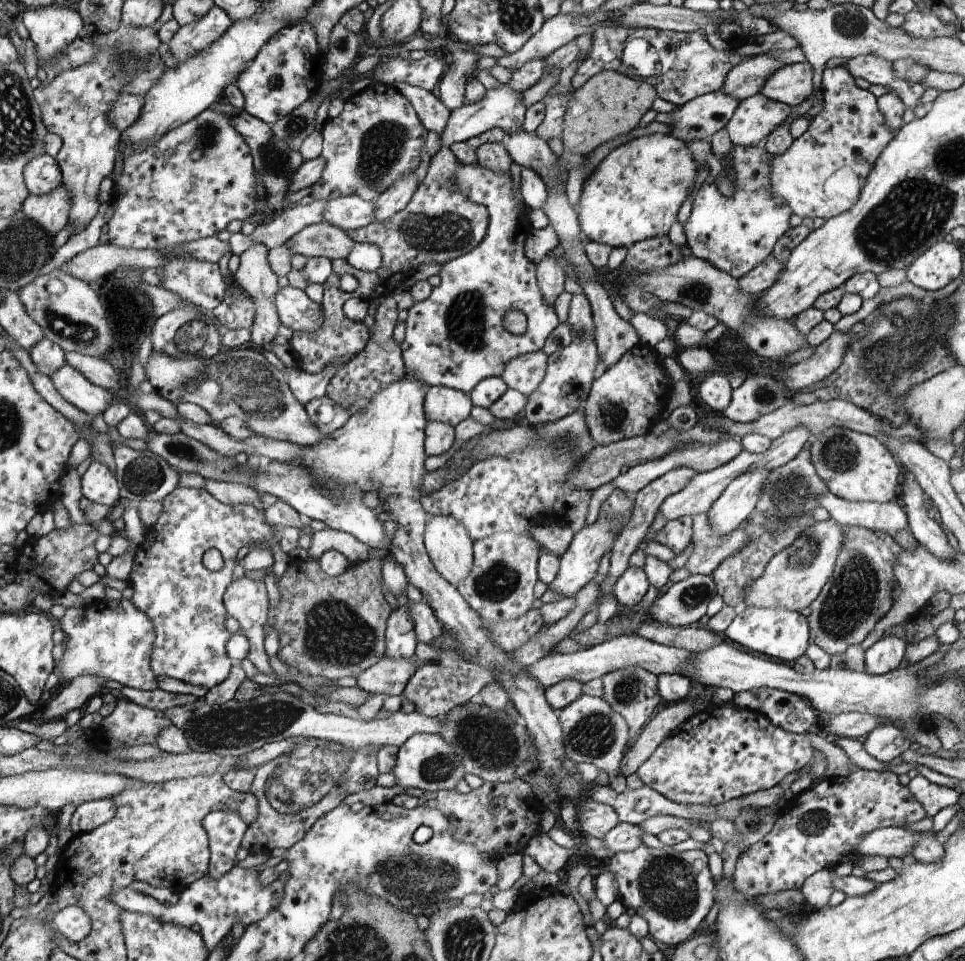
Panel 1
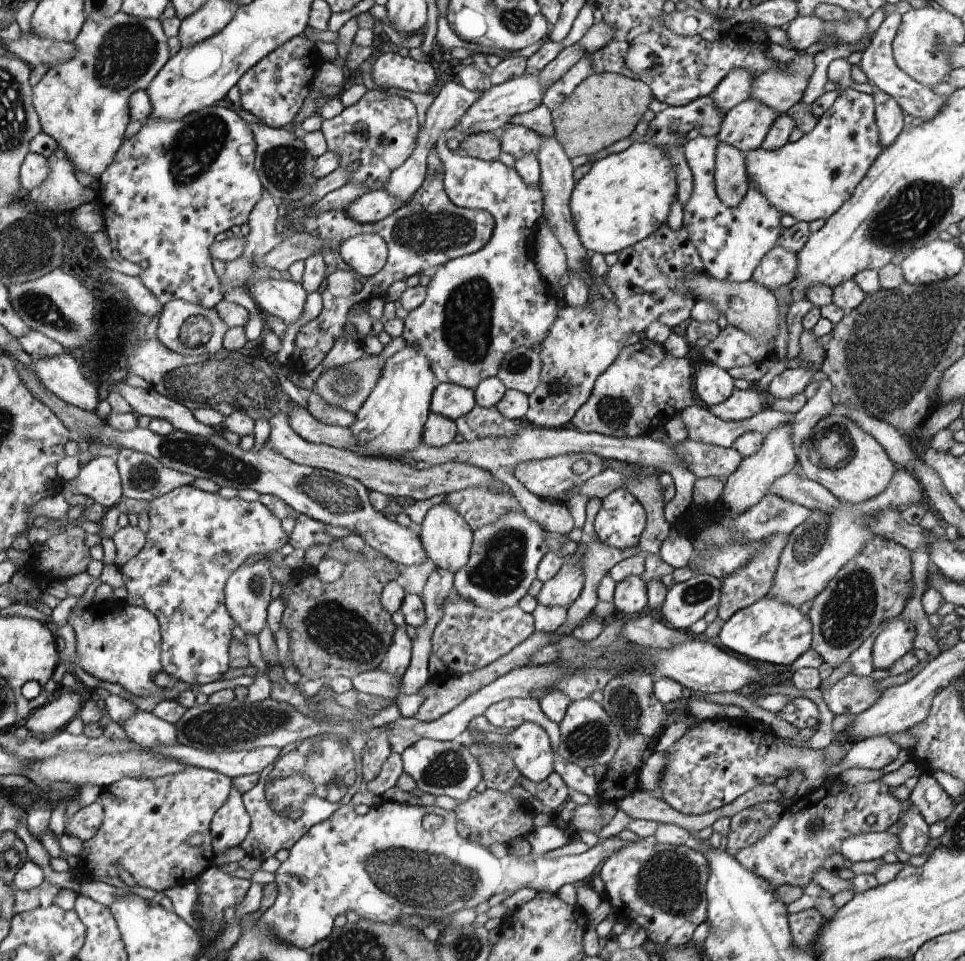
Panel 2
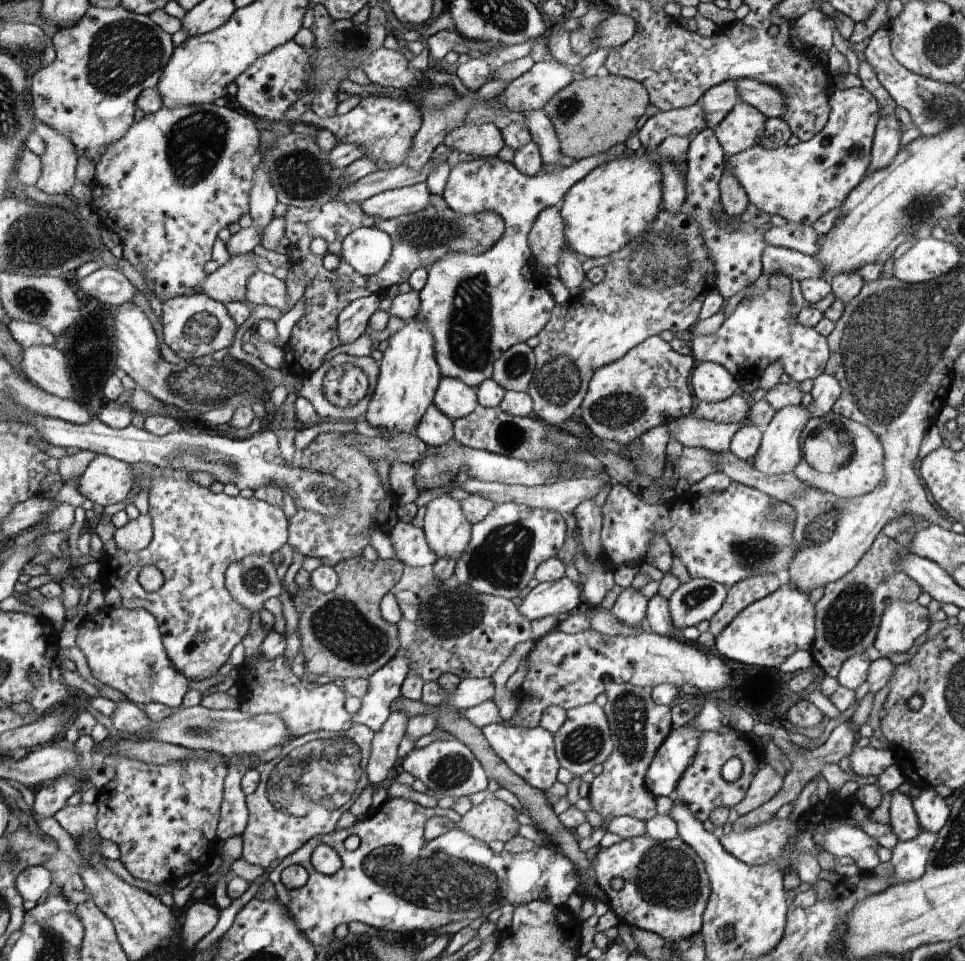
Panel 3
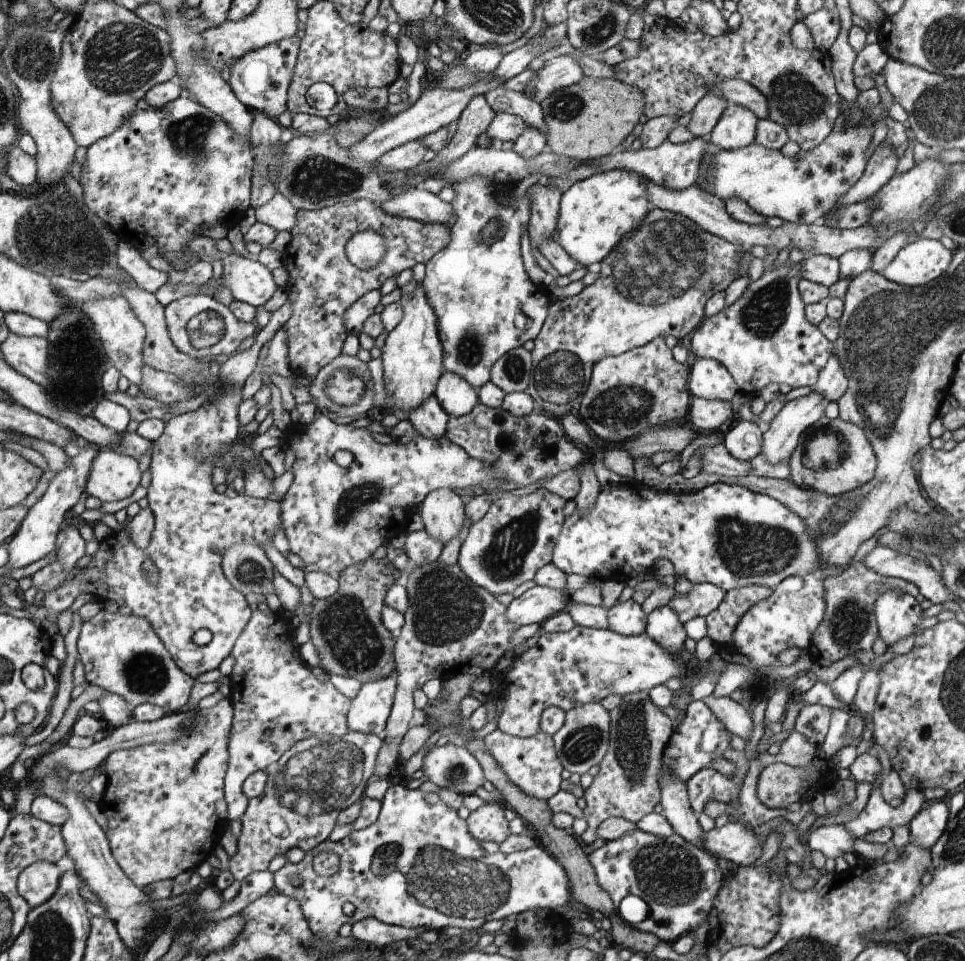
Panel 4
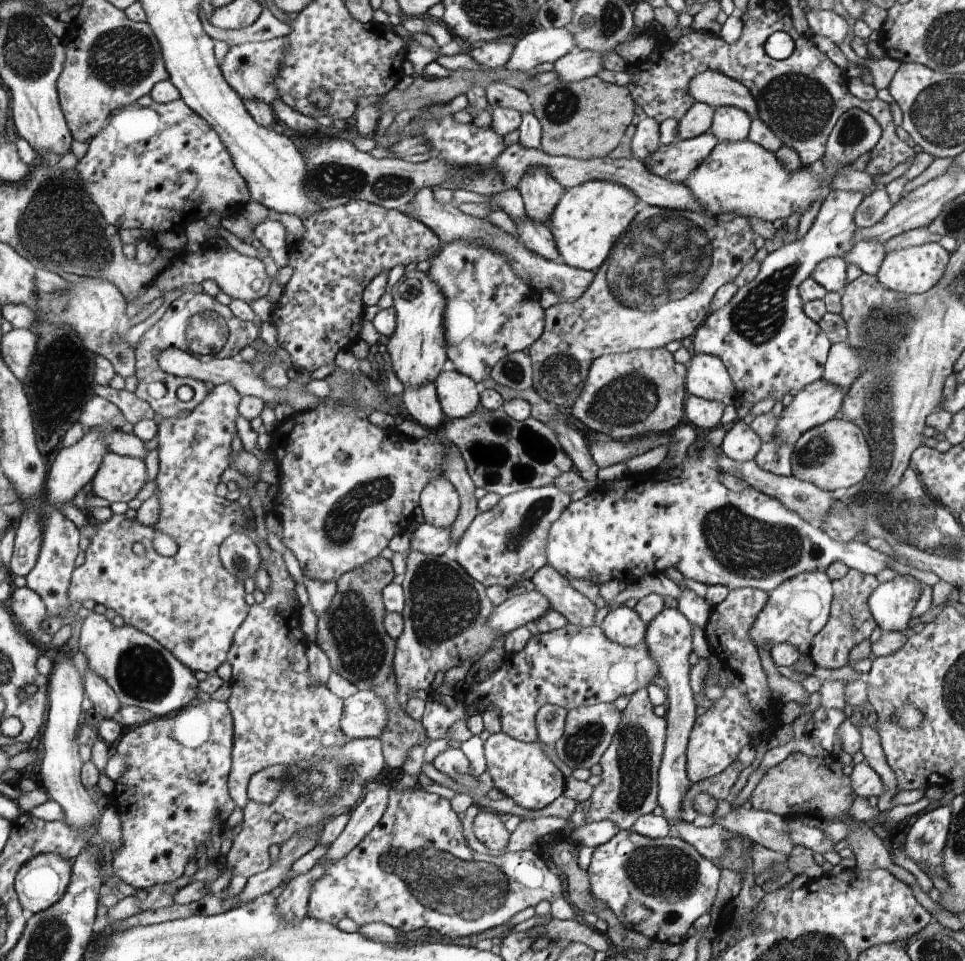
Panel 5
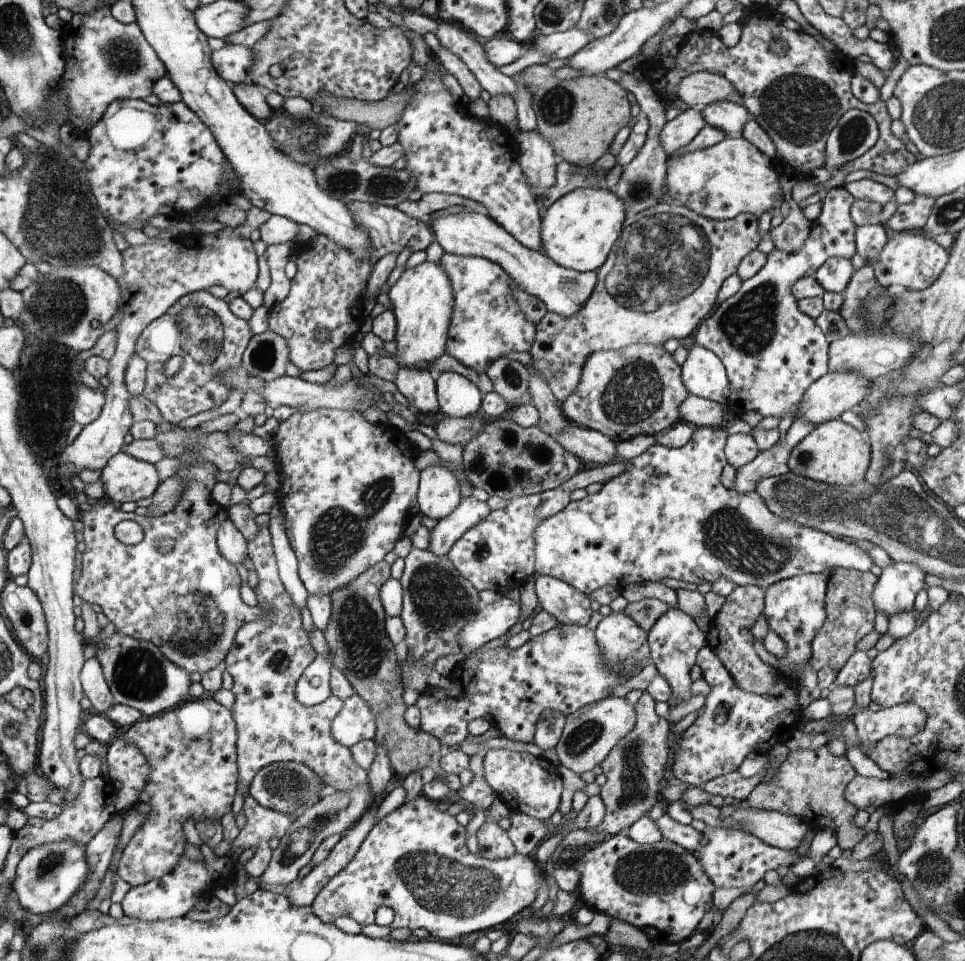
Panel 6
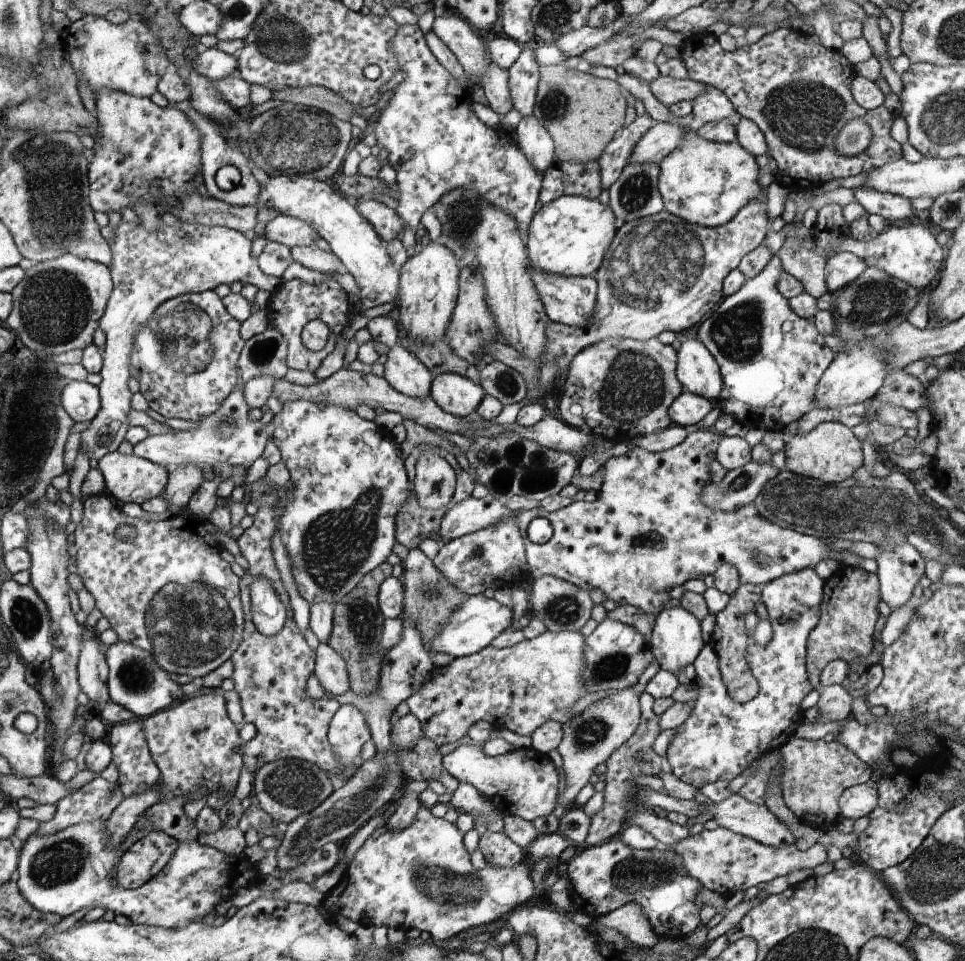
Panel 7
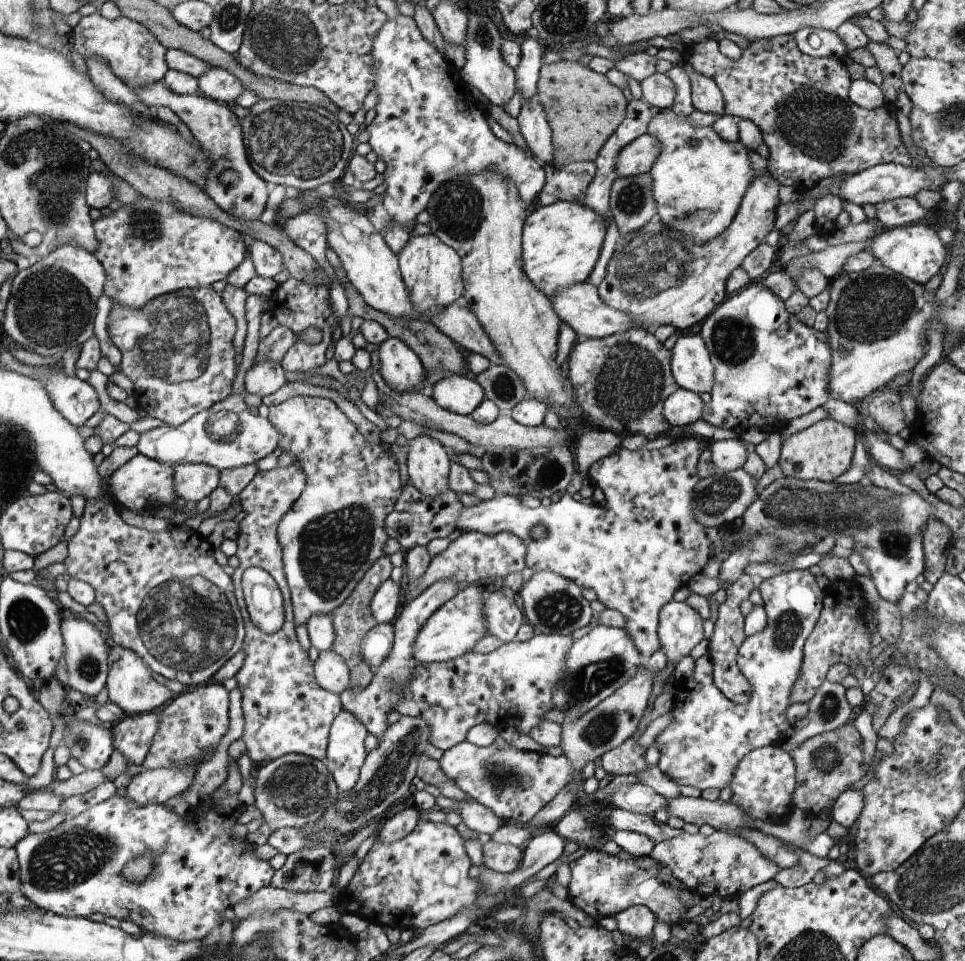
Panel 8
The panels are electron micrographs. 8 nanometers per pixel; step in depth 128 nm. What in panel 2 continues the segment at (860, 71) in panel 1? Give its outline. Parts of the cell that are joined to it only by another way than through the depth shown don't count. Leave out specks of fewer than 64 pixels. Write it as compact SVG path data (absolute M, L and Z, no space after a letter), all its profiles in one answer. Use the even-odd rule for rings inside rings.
M893 9L881 23L878 30L873 34L873 38L868 48L864 50L862 59L858 66L862 72L866 74L868 82L876 85L880 91L889 94L901 106L901 109L914 116L914 118L921 118L923 122L934 118L945 105L945 98L937 96L932 91L931 87L921 85L913 78L910 78L903 70L898 68L893 55L893 40L895 39L897 30L901 25L901 14Z

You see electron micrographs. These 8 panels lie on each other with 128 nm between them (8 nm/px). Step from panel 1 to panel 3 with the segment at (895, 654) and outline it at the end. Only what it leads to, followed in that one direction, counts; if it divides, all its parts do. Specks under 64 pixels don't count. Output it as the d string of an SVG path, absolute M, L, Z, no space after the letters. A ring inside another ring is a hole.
M904 601L890 602L883 612L877 635L872 644L873 654L876 657L889 659L892 654L907 652L927 634L926 630L930 626L931 616L928 613L928 607L924 608L918 601L911 603Z

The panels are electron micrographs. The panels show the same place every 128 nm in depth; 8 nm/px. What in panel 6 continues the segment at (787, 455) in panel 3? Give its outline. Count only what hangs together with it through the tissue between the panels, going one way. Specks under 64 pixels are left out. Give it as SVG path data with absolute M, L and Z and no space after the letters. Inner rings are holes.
M828 372L805 390L798 411L795 412L796 417L801 417L815 427L838 419L846 410L855 410L857 404L869 393L870 387L872 387L872 379L859 377L854 373Z

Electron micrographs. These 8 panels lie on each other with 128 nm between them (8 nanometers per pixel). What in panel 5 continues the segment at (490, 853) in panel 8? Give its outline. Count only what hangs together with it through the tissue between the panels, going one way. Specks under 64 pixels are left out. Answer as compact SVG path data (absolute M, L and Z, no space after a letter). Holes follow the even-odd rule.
M481 808L472 824L476 838L491 850L491 854L505 852L511 837L511 833L508 832L499 815L491 809Z

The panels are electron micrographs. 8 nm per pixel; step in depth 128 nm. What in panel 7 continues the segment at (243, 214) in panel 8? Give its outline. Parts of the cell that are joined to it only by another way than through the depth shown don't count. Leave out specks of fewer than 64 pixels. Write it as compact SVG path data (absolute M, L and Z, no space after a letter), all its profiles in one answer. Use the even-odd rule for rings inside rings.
M189 101L178 102L178 104L172 104L172 106L177 107L178 110L182 110L184 114L188 115L193 120L194 126L201 132L201 139L204 140L204 149L202 150L204 165L202 166L202 171L209 196L232 206L257 206L258 196L260 196L260 182L252 172L252 161L249 158L249 154L242 150L242 144L240 144L238 136L230 132L230 126L226 126L225 123L221 124L216 118L208 118L206 114L200 114ZM229 165L236 166L242 172L242 180L240 180L238 188L234 188L234 190L220 190L215 180L216 172L222 166Z

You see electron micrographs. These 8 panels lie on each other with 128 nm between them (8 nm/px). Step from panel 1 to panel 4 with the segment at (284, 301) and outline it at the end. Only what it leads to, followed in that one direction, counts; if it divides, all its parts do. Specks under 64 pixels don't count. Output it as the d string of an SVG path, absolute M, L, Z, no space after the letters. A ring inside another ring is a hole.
M240 255L223 257L223 283L232 291L236 301L263 307L278 290L271 270L259 261L246 260Z

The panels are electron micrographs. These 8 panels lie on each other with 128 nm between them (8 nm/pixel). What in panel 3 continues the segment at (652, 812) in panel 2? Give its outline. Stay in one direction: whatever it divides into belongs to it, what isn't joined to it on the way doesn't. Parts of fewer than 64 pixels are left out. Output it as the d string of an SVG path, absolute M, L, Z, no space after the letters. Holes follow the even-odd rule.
M764 765L762 770L754 777L753 785L749 792L745 794L744 800L733 808L739 815L745 815L753 809L757 809L761 804L768 802L782 788L783 778L781 778L770 765Z

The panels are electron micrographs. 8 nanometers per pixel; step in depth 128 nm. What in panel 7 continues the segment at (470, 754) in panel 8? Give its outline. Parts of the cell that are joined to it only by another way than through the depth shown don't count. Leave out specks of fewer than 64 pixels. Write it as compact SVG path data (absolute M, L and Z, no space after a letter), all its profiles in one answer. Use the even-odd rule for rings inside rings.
M462 744L450 754L443 756L445 770L460 783L472 784L478 793L495 809L505 815L520 816L533 821L554 811L558 798L560 774L552 760L533 747L512 750L502 756L488 756L480 746Z

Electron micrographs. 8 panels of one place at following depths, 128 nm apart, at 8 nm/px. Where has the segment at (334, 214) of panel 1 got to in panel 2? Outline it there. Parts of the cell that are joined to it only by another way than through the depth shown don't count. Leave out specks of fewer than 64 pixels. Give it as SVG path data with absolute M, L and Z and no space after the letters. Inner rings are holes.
M384 188L379 191L366 191L353 200L344 210L351 219L362 223L375 223L390 216L396 209L404 206Z

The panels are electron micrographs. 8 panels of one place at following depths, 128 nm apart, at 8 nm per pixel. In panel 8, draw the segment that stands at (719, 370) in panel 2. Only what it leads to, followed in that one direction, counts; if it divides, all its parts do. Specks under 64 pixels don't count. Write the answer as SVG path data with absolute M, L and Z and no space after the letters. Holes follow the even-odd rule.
M679 334L672 353L672 370L679 388L700 394L713 389L716 368L705 339Z

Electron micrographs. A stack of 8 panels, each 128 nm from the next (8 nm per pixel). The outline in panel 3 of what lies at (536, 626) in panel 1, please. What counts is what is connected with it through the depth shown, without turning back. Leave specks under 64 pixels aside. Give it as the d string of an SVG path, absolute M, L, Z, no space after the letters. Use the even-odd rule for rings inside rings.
M455 576L448 581L435 578L417 597L421 601L421 610L414 622L416 630L407 655L410 659L409 670L416 671L426 682L436 681L444 673L455 674L461 679L491 677L512 654L516 644L537 638L532 621L510 599L477 593L471 586L459 583Z

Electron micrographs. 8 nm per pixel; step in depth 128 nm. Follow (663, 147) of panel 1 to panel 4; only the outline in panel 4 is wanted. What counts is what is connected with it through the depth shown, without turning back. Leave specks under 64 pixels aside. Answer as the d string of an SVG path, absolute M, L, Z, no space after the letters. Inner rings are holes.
M610 169L593 174L561 194L560 224L555 238L579 266L602 262L622 237L628 237L644 223L650 212L649 201L647 178L636 171Z

